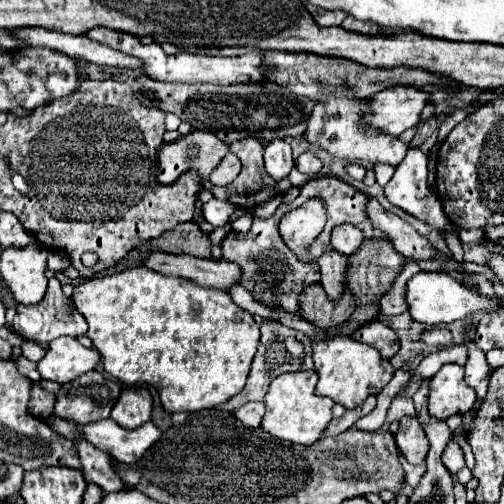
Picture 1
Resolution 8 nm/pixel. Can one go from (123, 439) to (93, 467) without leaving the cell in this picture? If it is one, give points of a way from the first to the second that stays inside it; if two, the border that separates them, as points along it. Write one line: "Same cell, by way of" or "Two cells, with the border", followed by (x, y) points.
Two cells, with the border (78, 434), (83, 434), (93, 447), (99, 448), (102, 452), (107, 452), (111, 459)

